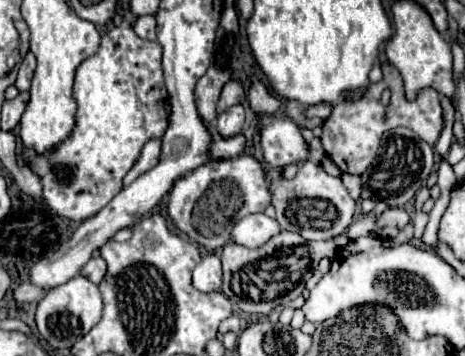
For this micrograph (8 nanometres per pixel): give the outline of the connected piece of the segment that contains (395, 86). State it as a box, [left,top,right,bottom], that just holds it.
[321,63,443,175]

